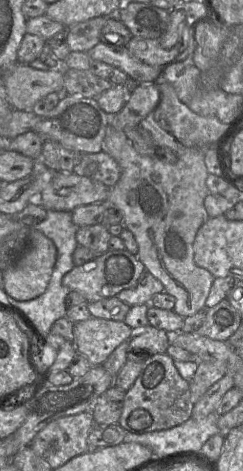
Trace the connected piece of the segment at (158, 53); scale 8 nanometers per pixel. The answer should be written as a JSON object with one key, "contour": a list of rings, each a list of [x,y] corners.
{"contour":[[[133,36],[126,48],[135,58],[146,64],[165,67],[175,62],[180,54],[180,40],[174,47],[167,50],[162,48],[159,39],[143,39]]]}

